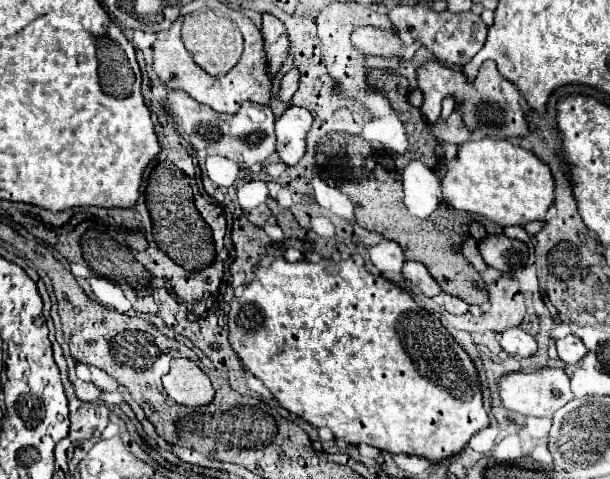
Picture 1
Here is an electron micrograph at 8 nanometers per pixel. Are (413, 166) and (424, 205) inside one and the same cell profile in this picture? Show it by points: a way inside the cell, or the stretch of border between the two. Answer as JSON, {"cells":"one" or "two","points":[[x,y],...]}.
{"cells":"one","points":[[423,186]]}

